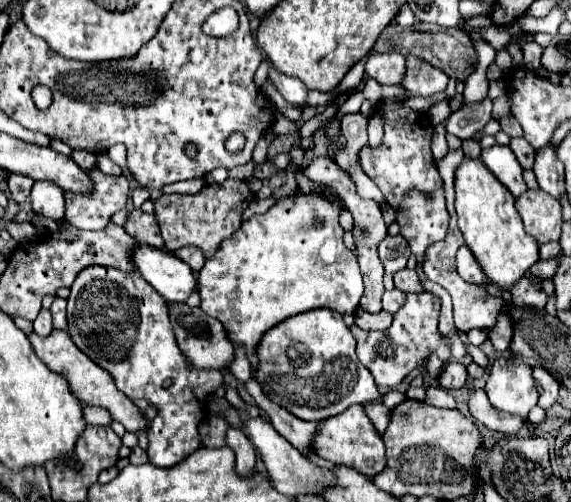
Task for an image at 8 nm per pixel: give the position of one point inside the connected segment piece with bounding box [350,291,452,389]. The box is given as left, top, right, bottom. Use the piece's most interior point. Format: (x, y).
(390, 355)

